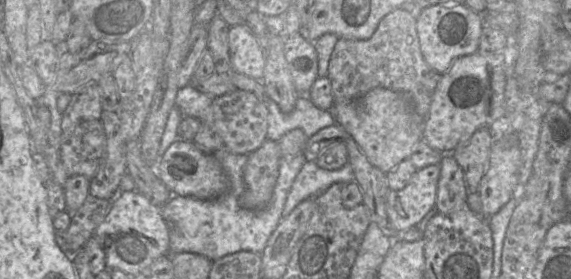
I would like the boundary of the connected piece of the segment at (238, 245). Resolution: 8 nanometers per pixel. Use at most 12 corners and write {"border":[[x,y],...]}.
{"border":[[214,155],[228,191],[161,208],[170,255],[261,254],[307,162],[282,157],[269,204],[239,204],[249,158]]}

